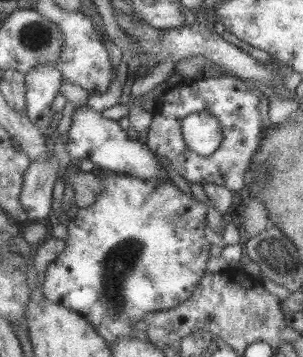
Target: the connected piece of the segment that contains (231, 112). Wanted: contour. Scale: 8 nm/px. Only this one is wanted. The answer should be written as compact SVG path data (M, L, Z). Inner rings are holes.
M203 74L191 82L171 86L160 94L146 131L145 145L155 155L169 159L171 167L188 182L211 183L239 191L245 185L245 173L249 169L251 156L270 126L268 95L261 87L247 87L244 81L227 74L215 78ZM199 111L207 111L217 119L224 137L224 144L207 157L189 150L180 130L180 121L186 115Z

